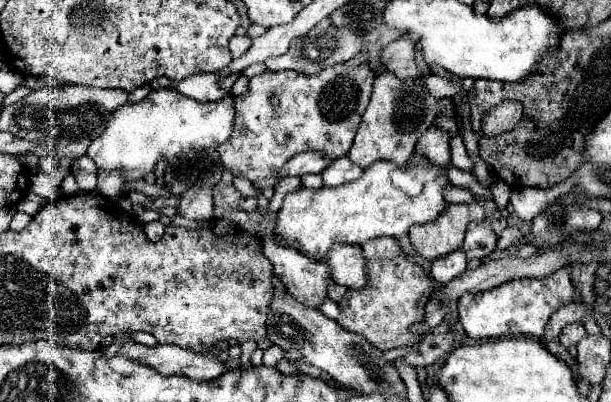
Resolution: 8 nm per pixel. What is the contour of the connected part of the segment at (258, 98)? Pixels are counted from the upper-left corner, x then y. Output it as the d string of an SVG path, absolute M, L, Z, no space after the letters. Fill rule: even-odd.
M339 63L333 67L325 67L317 75L301 75L297 71L265 71L249 81L249 89L235 97L235 129L231 137L217 147L217 153L233 175L243 175L249 181L259 181L265 177L273 177L293 155L303 151L317 151L325 159L335 161L349 153L353 145L355 131L359 127L361 115L369 105L373 71L369 65L361 63L351 67L347 63ZM271 97L279 99L279 105L271 105Z

